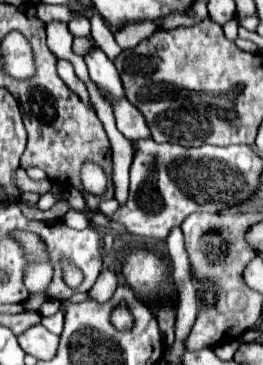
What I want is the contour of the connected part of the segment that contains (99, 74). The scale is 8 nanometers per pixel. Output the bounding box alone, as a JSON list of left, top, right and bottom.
[83,47,123,99]

